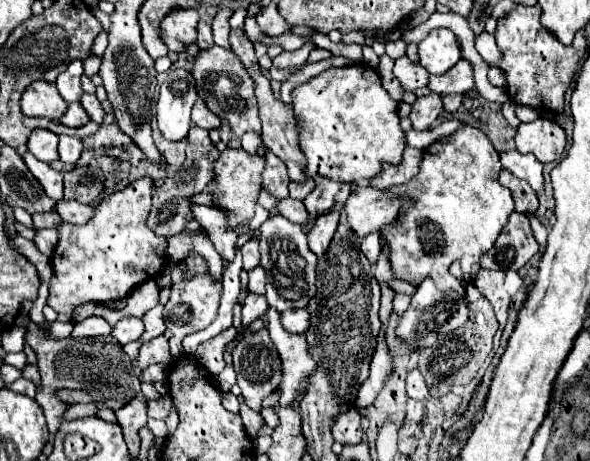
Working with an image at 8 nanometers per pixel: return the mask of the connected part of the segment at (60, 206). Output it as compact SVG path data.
M61 200L55 204L55 210L57 214L65 220L65 222L71 222L71 224L85 224L95 208L93 206L87 206L87 204L79 204L79 202L67 202L67 200Z

